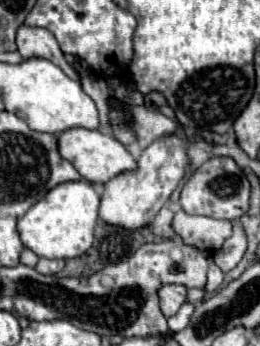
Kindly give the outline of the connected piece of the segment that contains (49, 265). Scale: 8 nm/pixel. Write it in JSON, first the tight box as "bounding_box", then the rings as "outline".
{"bounding_box":[36,258,64,274],"outline":[[[40,258],[36,264],[36,270],[40,274],[56,274],[64,268],[64,260],[48,260],[48,258]]]}

